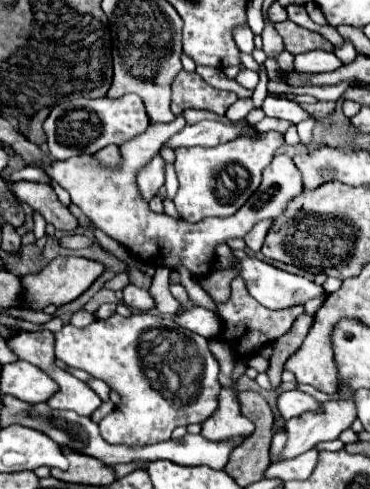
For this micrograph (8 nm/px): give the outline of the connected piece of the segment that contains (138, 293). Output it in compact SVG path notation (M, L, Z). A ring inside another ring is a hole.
M127 284L123 288L123 302L131 308L137 308L137 310L151 310L155 304L153 304L153 298L149 296L147 290L141 290L133 284Z

